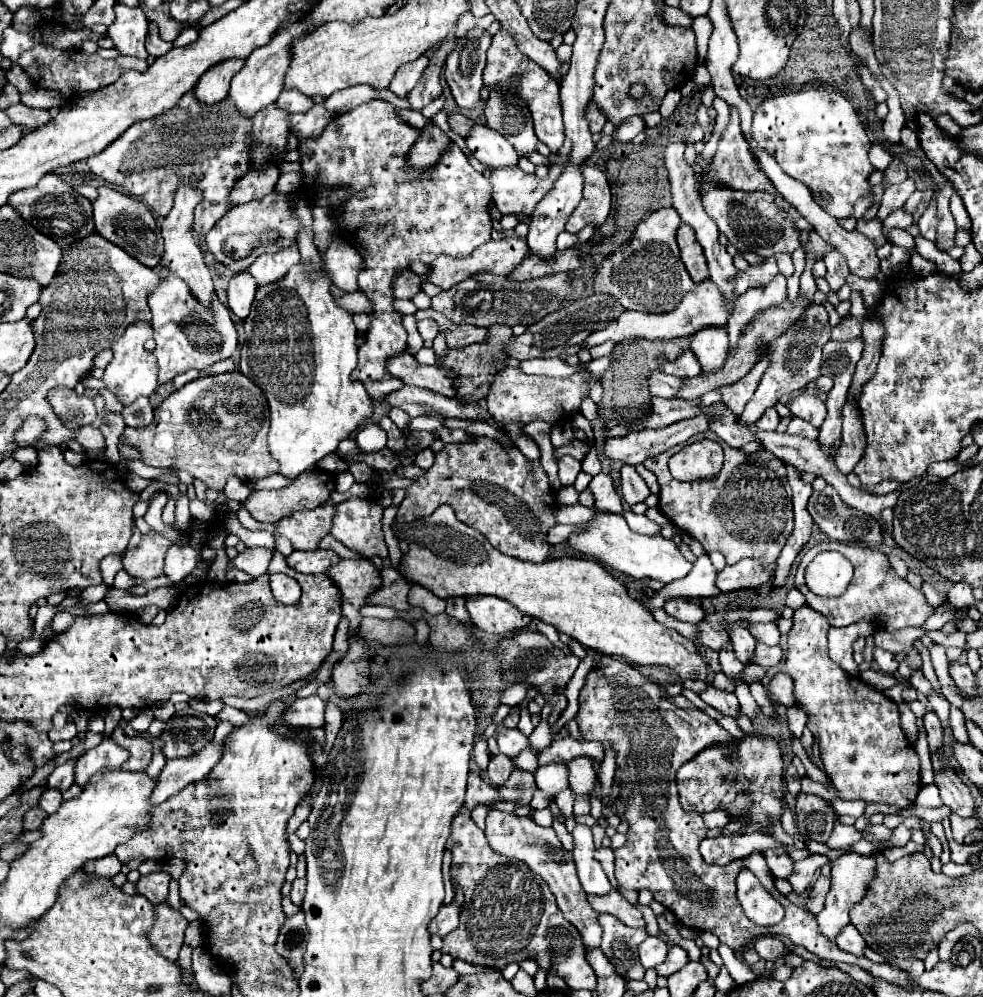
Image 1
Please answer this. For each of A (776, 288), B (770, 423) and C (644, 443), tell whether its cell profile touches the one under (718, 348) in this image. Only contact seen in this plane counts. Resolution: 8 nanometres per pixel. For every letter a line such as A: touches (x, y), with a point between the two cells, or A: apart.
A: touches (728, 337)
B: apart
C: apart

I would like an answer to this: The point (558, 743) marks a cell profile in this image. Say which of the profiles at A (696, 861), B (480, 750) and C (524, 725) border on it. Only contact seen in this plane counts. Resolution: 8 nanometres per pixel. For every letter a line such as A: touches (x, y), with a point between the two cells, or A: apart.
A: touches (596, 741)
B: apart
C: apart

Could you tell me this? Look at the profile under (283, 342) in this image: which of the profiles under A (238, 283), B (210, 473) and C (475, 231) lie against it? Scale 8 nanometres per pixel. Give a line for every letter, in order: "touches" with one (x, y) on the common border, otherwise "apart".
A: touches (252, 303)
B: touches (269, 415)
C: touches (358, 381)

